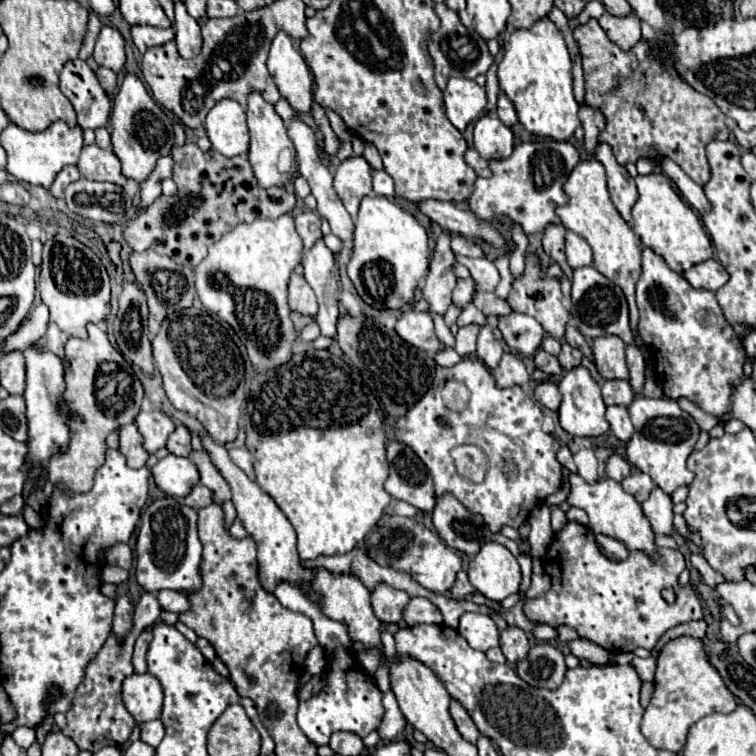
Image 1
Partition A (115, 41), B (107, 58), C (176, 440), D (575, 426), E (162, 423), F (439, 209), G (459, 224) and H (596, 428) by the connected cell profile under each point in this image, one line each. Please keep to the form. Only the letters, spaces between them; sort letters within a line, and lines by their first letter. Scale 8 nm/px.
A B
C
D H
E
F G

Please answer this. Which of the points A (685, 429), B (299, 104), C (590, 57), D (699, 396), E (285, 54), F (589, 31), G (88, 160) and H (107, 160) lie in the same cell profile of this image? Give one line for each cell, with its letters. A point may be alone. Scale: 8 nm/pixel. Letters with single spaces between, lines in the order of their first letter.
A
B E
C F
D
G H

